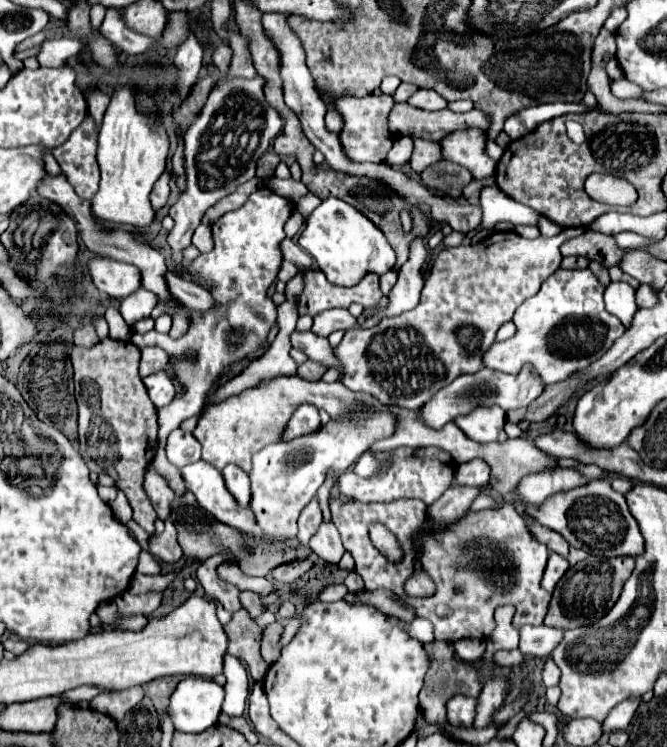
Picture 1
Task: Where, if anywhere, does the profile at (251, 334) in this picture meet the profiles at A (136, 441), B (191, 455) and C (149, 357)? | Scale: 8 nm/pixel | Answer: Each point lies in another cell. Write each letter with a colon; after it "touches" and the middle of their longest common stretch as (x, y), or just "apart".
A: touches (157, 429)
B: touches (169, 435)
C: touches (156, 346)

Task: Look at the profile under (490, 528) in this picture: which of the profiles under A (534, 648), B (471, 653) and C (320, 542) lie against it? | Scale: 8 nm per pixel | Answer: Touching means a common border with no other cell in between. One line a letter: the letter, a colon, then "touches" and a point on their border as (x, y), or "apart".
A: touches (530, 625)
B: touches (469, 637)
C: touches (339, 534)

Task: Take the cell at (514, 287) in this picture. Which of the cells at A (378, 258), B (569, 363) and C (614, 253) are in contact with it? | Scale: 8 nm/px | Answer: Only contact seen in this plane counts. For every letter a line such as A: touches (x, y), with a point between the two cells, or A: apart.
A: apart
B: touches (535, 293)
C: touches (567, 239)

